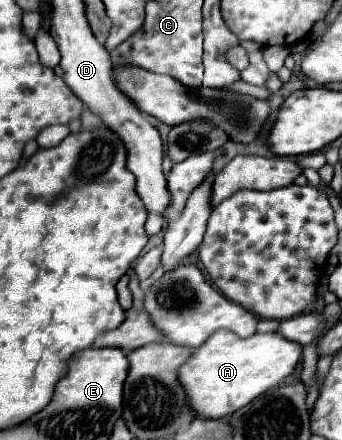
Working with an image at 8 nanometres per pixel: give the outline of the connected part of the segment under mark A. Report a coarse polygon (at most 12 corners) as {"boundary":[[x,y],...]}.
{"boundary":[[217,331],[177,369],[195,417],[221,419],[293,373],[279,333]]}

